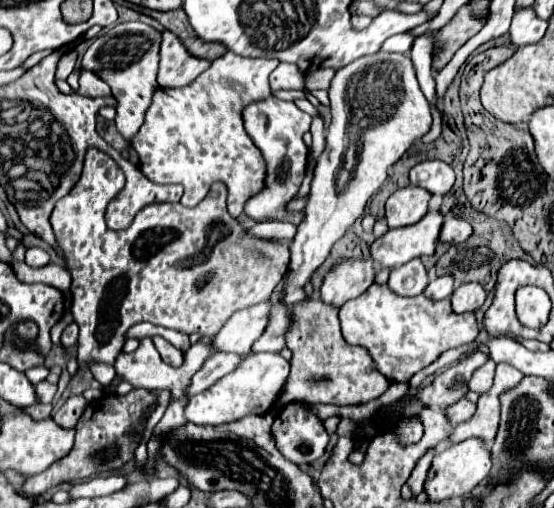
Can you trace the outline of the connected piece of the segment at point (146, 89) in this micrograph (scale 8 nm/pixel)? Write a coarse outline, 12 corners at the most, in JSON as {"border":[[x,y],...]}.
{"border":[[144,22],[96,36],[82,66],[116,100],[116,128],[132,138],[158,88],[160,32]]}

